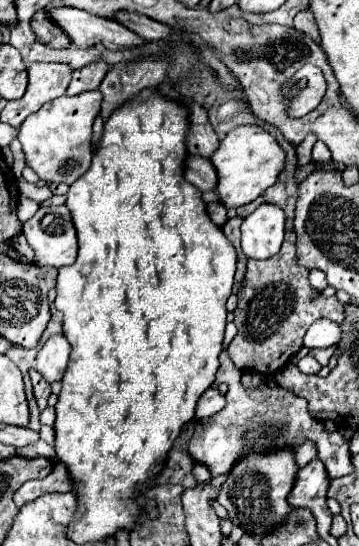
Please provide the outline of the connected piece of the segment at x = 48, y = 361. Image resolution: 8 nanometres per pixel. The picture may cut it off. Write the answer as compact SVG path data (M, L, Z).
M62 334L50 336L50 340L42 346L42 350L36 356L36 370L44 376L48 384L60 382L70 356L70 344Z

